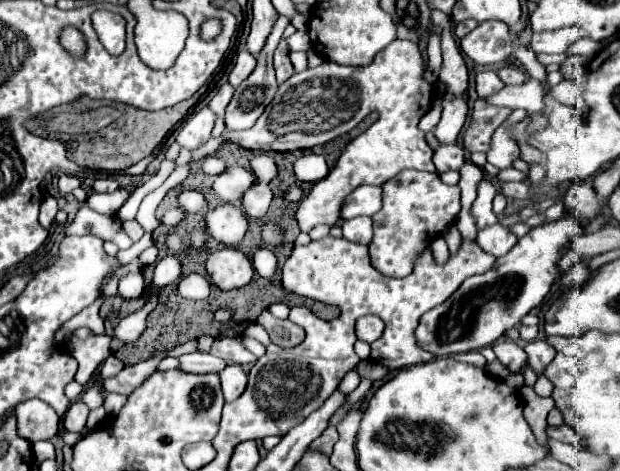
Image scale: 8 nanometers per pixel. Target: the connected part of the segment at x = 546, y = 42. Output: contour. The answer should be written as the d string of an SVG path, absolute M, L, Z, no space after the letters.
M564 27L556 31L542 31L542 33L532 33L532 49L536 53L566 53L572 43L578 39L588 37L584 29L576 27Z

